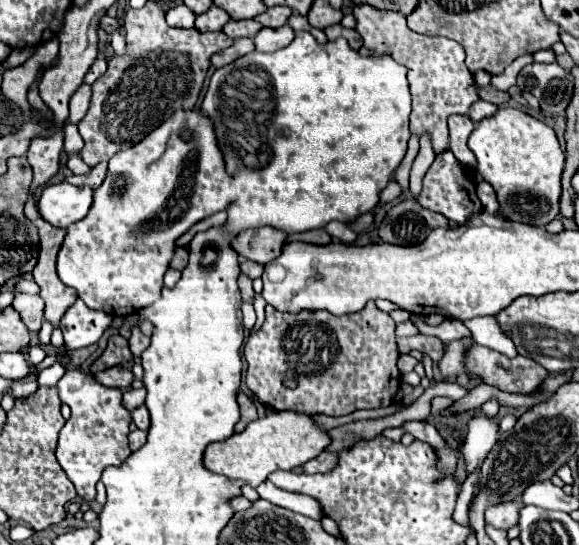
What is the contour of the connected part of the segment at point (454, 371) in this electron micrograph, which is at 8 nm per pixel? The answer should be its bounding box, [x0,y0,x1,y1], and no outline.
[439,338,473,378]

